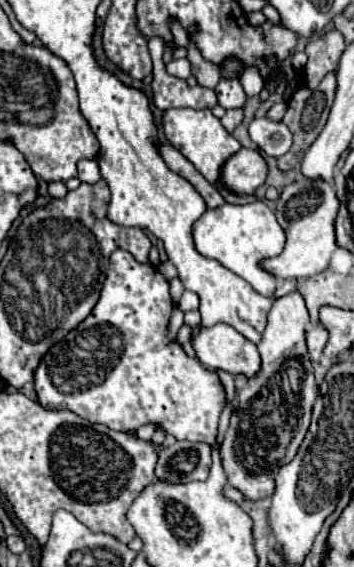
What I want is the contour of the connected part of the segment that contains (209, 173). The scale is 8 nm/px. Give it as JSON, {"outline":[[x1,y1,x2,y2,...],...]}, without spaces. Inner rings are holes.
{"outline":[[168,109,164,113,164,133,168,137,168,141,218,189,218,193,226,199,226,203,250,203,256,201,254,195,238,195,234,191,226,191,226,187,222,187,222,183,218,183,218,175,222,175,222,163,226,163,226,159,230,159,230,155,234,155,236,151,242,149,242,145,220,125,220,119,216,119,210,109]]}

